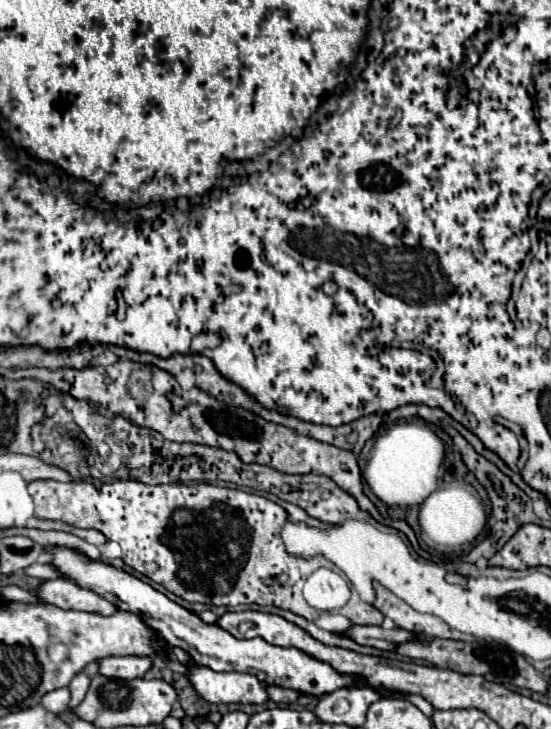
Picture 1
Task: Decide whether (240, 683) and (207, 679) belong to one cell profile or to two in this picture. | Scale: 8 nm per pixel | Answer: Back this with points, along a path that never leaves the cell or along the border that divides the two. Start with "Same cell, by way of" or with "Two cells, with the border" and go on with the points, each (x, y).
Same cell, by way of (224, 680)

